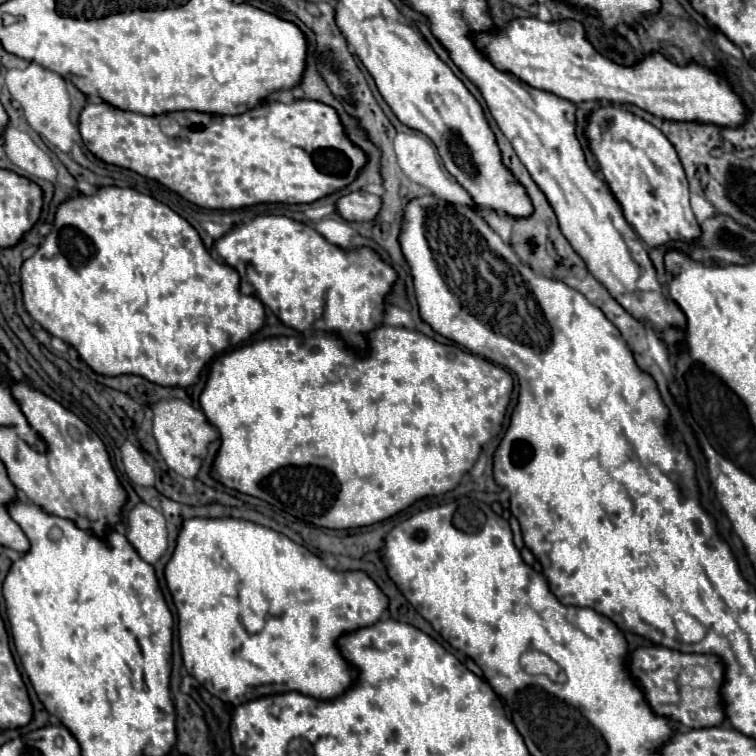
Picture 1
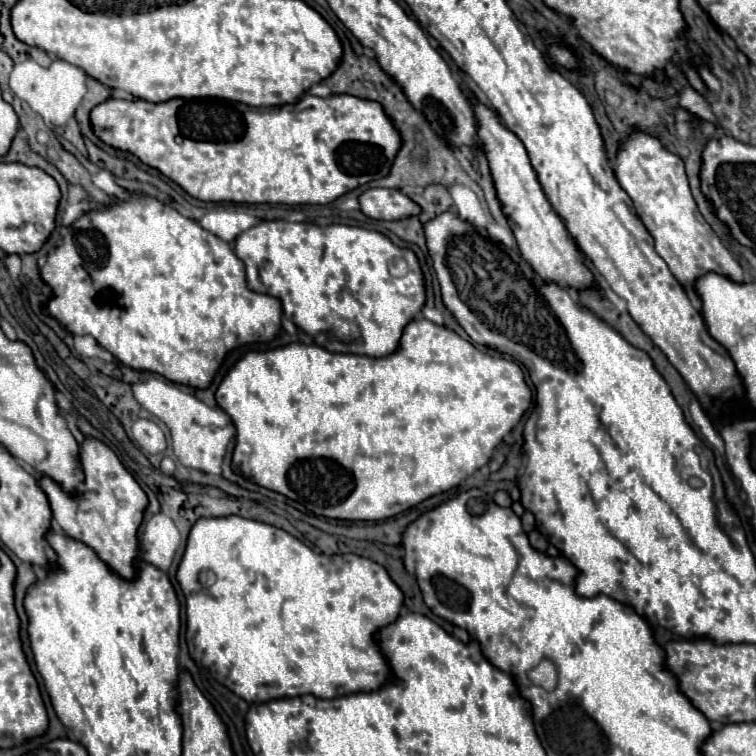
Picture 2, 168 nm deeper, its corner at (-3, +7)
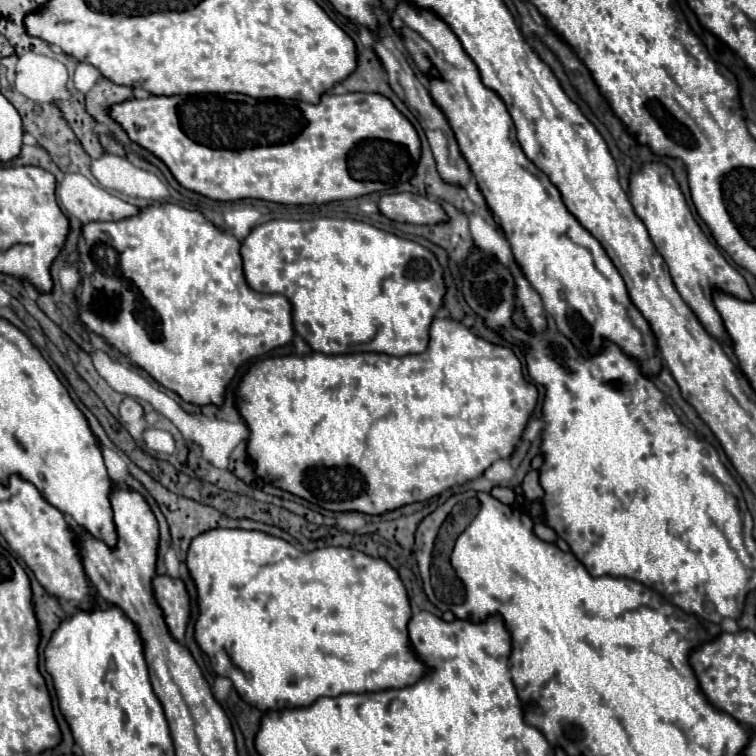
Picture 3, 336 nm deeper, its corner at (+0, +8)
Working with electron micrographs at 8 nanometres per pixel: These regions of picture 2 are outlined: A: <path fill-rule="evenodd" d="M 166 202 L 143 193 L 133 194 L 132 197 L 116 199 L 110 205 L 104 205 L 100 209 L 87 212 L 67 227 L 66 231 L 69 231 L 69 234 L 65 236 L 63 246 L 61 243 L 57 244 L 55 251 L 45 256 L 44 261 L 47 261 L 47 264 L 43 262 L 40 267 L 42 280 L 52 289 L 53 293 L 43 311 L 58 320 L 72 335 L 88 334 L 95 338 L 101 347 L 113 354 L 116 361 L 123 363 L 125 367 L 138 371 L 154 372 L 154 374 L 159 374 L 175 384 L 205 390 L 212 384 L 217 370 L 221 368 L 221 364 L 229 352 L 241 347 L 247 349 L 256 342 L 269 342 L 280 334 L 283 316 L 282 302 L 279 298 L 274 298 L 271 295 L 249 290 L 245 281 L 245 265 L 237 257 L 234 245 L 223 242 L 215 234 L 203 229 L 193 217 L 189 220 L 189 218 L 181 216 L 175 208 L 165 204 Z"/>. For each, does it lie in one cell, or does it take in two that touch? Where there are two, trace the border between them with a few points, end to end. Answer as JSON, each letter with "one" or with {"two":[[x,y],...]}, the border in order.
{"A":"one"}

